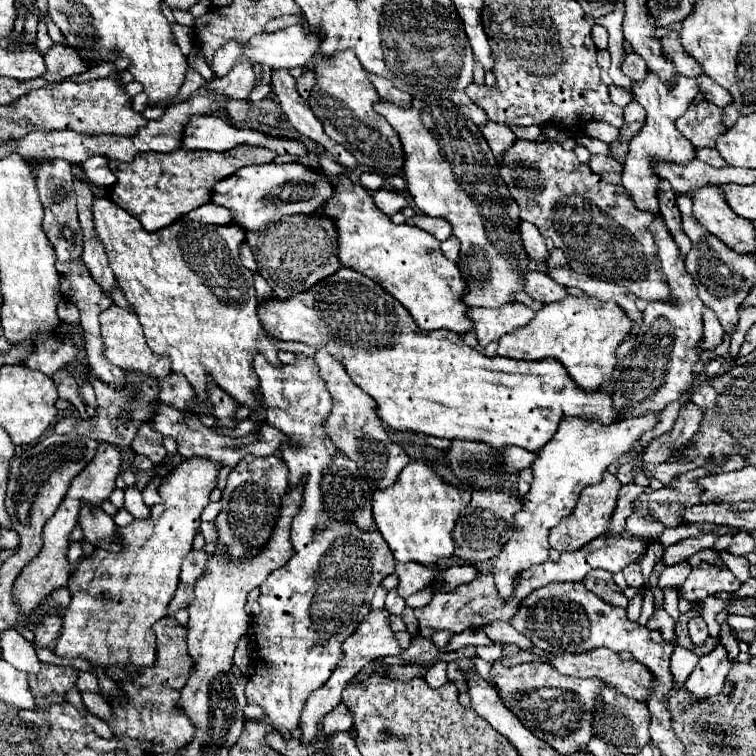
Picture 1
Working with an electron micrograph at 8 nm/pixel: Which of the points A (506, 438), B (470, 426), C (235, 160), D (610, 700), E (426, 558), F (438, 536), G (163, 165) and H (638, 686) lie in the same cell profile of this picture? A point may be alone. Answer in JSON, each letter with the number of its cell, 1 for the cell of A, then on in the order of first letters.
{"A":1,"B":1,"C":2,"D":3,"E":4,"F":4,"G":2,"H":5}

